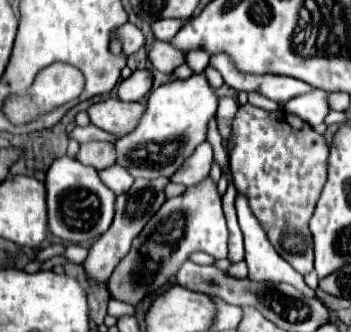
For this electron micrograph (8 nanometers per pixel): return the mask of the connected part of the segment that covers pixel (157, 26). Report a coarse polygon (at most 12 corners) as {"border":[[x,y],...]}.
{"border":[[178,18],[156,20],[152,32],[158,40],[170,40],[182,28]]}

